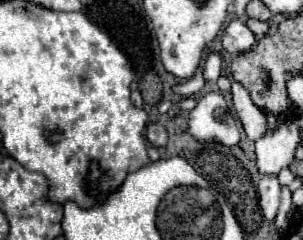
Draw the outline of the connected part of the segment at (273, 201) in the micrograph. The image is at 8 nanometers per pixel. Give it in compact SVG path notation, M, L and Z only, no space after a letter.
M262 175L258 183L258 195L260 195L260 209L268 221L274 221L278 207L280 207L280 183L276 175Z

